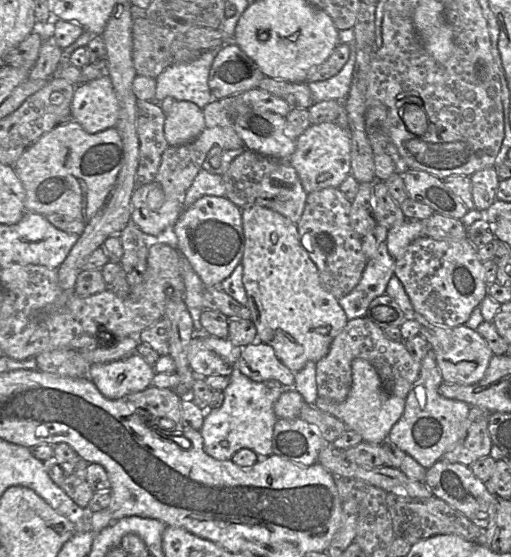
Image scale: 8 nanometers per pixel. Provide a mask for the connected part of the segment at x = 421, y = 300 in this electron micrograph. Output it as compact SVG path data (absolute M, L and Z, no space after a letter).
M422 236L415 239L402 257L396 259L395 273L410 298L413 310L428 321L441 326L465 324L473 309L480 305L488 294L488 283L484 279L482 262L478 259L477 249L468 238L462 240L442 239Z

